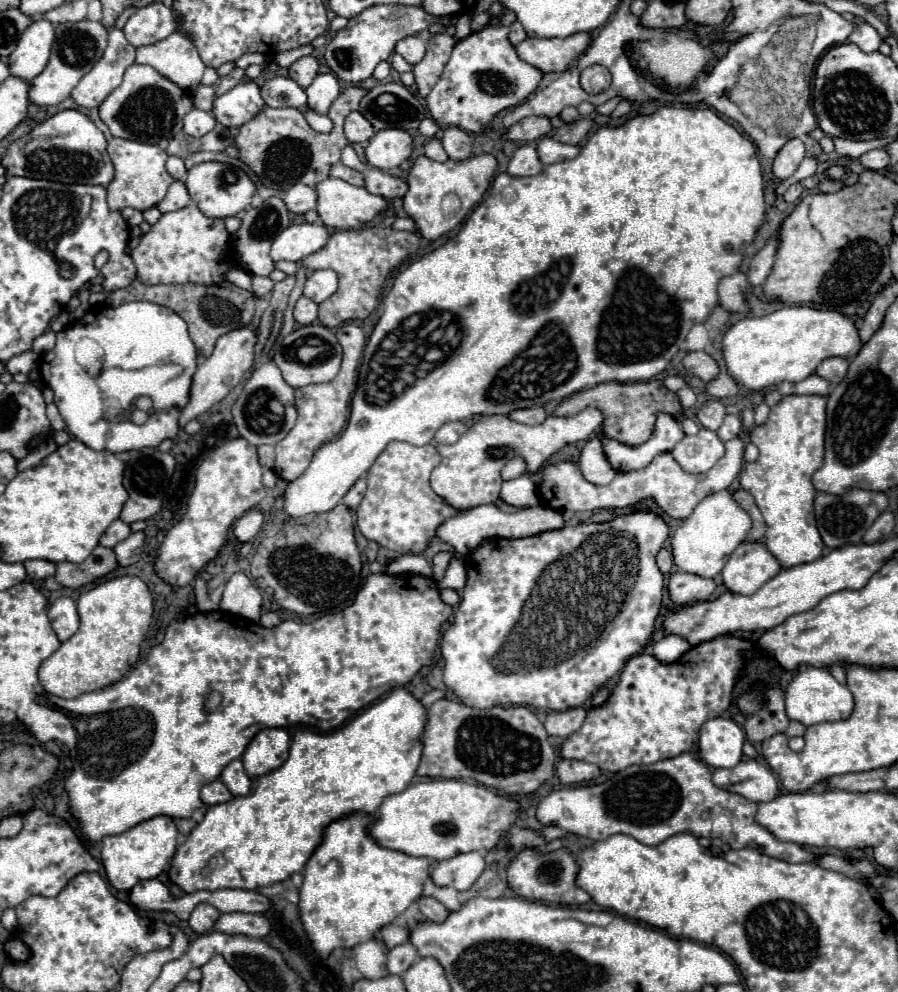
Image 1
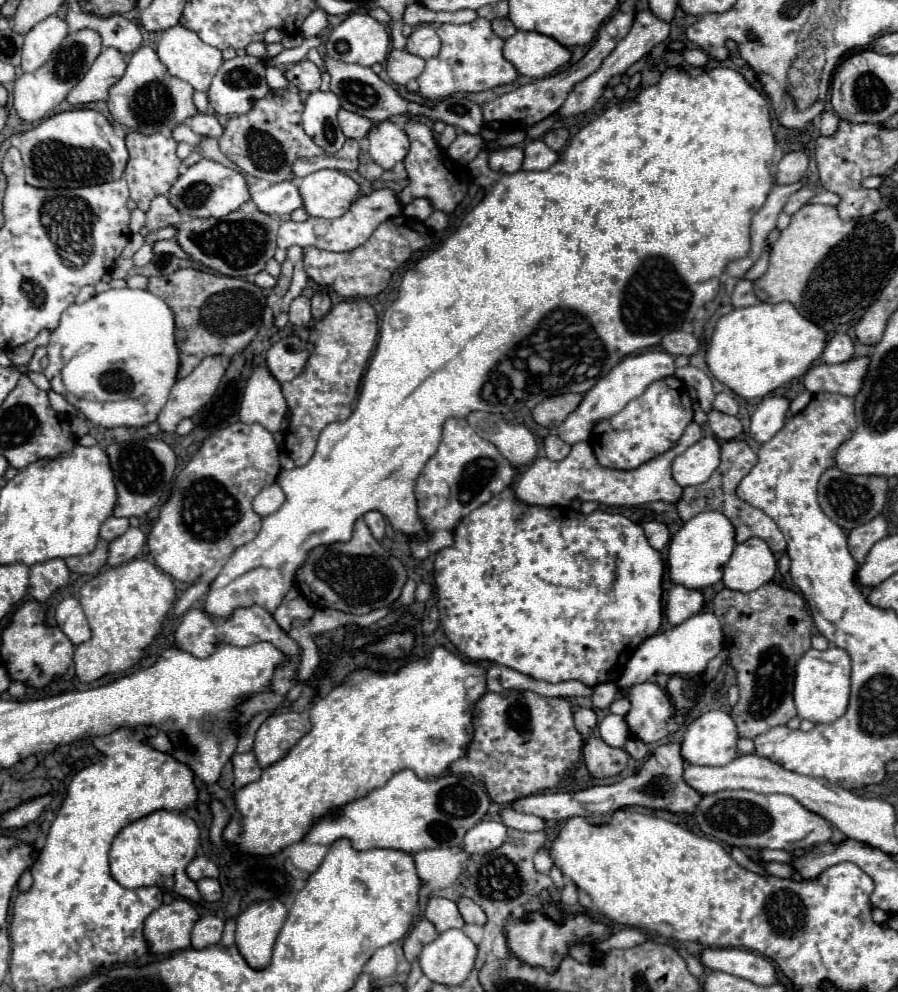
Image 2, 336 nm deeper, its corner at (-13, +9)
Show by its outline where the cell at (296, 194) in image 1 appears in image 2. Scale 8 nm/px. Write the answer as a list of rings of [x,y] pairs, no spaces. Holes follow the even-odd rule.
[[[293,181],[275,183],[259,193],[253,193],[251,199],[257,203],[259,211],[265,211],[273,217],[291,215],[295,209],[303,207],[303,197]]]

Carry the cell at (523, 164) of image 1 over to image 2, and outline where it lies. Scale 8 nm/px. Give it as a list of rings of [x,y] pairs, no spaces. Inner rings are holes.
[[[521,147],[497,149],[497,151],[489,153],[489,167],[493,171],[501,171],[501,173],[517,173],[517,171],[521,171],[523,157],[525,157],[525,153]]]

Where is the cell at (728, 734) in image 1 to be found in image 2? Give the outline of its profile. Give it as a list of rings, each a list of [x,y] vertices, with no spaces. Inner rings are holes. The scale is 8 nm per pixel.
[[[707,711],[689,723],[681,755],[691,765],[727,765],[737,757],[737,725],[725,711]]]

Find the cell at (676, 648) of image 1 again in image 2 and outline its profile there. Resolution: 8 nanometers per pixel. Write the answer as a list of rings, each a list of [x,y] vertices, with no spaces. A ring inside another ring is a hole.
[[[697,613],[683,621],[681,625],[675,625],[669,631],[657,633],[641,643],[637,651],[633,653],[631,661],[627,661],[623,675],[617,681],[619,691],[627,691],[633,685],[649,681],[655,673],[665,673],[665,675],[701,675],[707,667],[707,663],[721,651],[723,647],[723,631],[721,623],[713,613]]]

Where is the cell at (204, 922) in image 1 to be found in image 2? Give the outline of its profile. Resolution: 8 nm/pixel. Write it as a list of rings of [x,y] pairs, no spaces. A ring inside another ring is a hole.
[[[201,879],[201,883],[197,883],[199,893],[205,901],[219,901],[221,899],[221,885],[217,879]]]

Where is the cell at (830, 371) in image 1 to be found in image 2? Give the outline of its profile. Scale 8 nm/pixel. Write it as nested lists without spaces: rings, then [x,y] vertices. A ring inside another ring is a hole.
[[[843,333],[833,335],[823,351],[825,363],[845,363],[851,357],[853,357],[853,341]]]

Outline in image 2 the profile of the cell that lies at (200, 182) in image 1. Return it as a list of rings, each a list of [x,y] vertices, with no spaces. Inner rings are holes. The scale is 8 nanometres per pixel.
[[[201,159],[199,163],[191,165],[169,191],[169,201],[183,217],[221,217],[237,211],[249,197],[245,177],[239,171],[211,159]]]

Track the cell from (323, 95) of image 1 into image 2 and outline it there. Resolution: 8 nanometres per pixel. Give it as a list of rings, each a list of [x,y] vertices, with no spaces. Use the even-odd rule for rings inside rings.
[[[333,91],[309,93],[305,101],[303,129],[329,155],[337,153],[347,141],[337,119],[339,109],[341,109],[341,101]]]

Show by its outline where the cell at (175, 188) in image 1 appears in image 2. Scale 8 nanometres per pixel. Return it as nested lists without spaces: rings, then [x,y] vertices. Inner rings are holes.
[[[157,197],[157,199],[153,199],[151,209],[147,211],[145,227],[155,231],[155,229],[161,229],[167,225],[179,225],[181,219],[183,219],[181,213],[169,203],[167,197]]]

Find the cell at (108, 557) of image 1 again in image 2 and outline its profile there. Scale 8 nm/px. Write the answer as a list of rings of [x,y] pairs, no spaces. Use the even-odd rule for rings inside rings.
[[[99,539],[93,553],[83,555],[83,557],[67,557],[65,563],[73,573],[95,575],[107,565],[107,555],[109,555],[109,543],[105,539]]]

